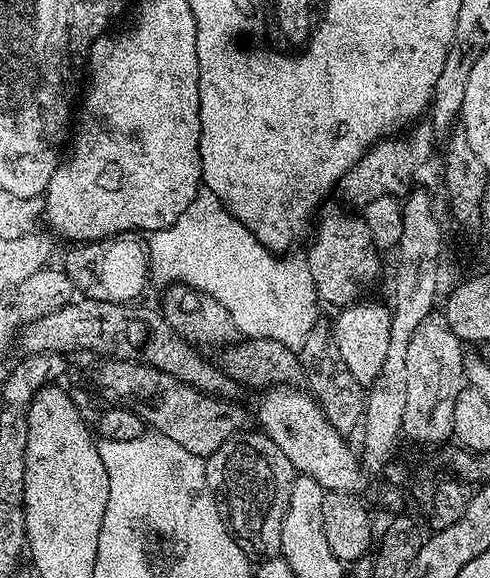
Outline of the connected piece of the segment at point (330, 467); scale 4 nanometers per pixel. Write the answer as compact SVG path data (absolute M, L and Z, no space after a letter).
M273 386L261 394L264 395L256 406L256 414L254 410L255 421L257 418L259 429L267 438L274 440L274 444L278 444L296 474L318 480L326 492L360 492L364 486L365 467L357 451L348 447L349 439L331 426L312 394L295 386Z

